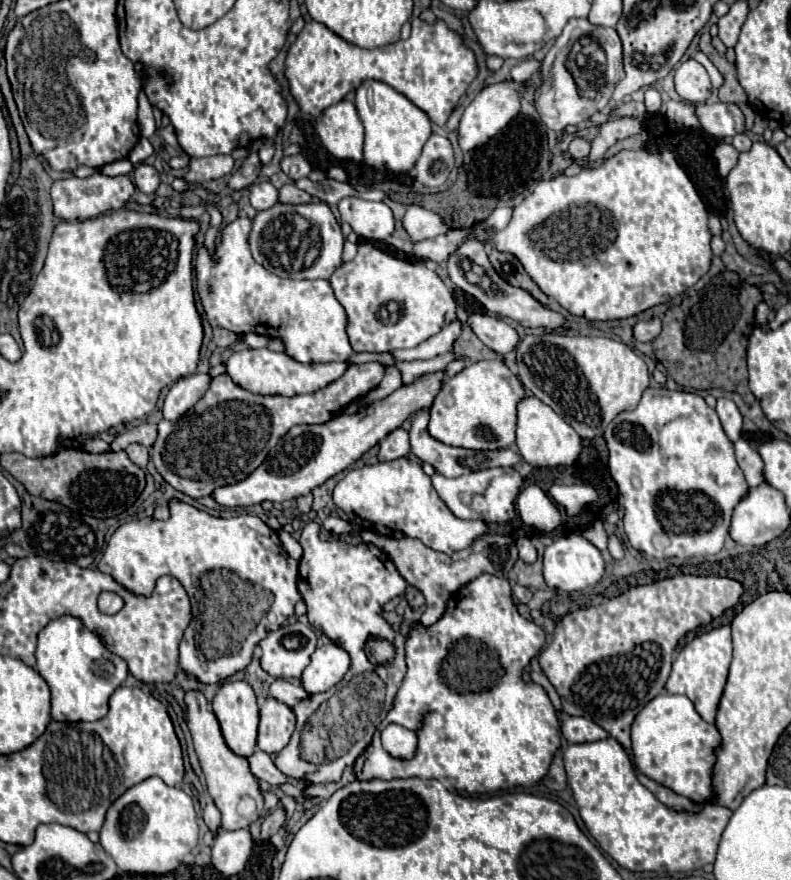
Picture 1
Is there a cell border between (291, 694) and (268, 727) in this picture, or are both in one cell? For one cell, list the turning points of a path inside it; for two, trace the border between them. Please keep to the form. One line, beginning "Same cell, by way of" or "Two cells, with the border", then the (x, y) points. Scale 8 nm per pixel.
Two cells, with the border (268, 695), (271, 695), (273, 698), (279, 700), (279, 702), (282, 702), (283, 704), (286, 704), (287, 706), (290, 706), (292, 708)

